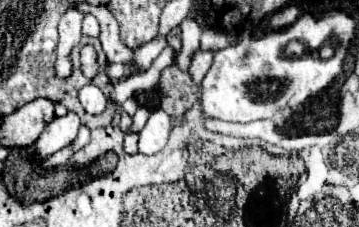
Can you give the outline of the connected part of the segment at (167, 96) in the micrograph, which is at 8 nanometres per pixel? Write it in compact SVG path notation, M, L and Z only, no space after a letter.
M174 65L174 73L172 71L162 73L160 91L162 91L160 105L172 117L184 115L198 99L198 85L194 85L190 75L180 71L176 65Z

